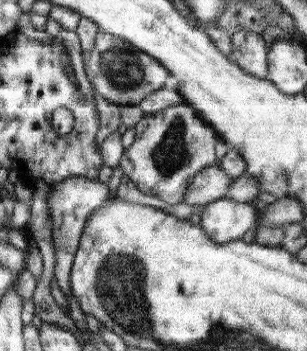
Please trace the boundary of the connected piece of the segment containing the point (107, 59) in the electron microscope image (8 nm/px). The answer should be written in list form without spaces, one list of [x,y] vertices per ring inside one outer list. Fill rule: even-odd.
[[[103,30],[96,49],[85,61],[85,69],[97,92],[119,104],[140,104],[154,91],[174,83],[172,70],[160,59],[146,53],[131,41]]]

